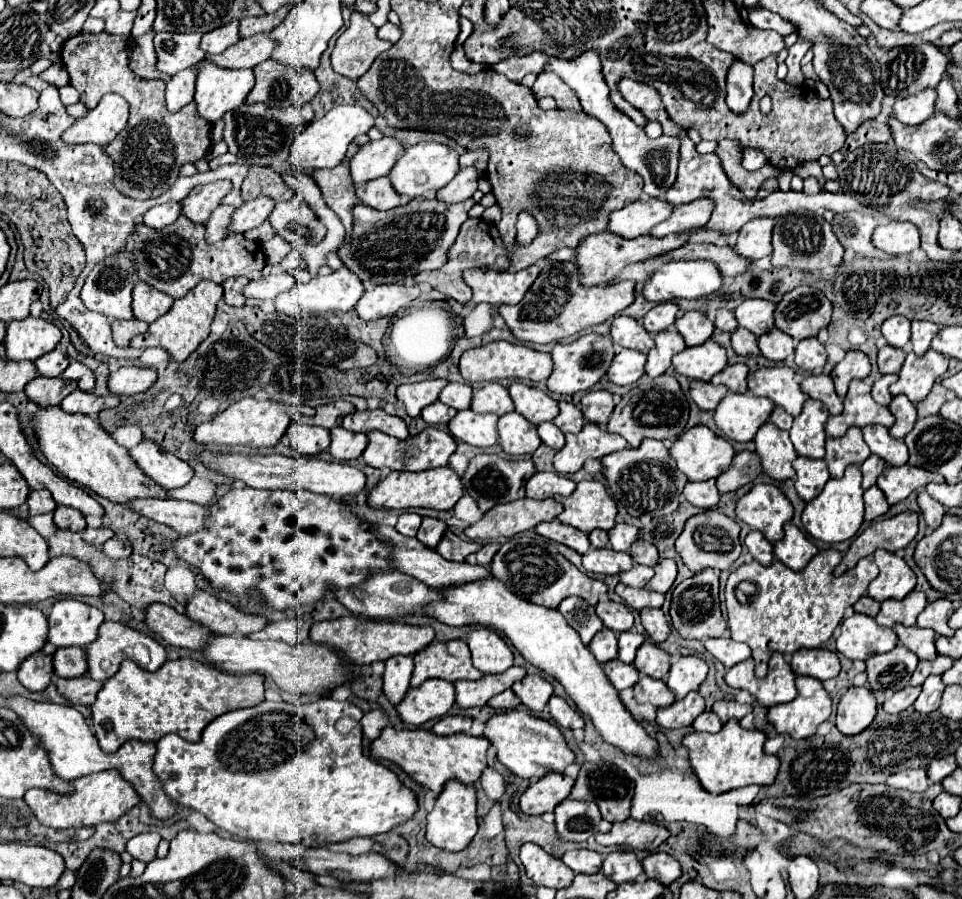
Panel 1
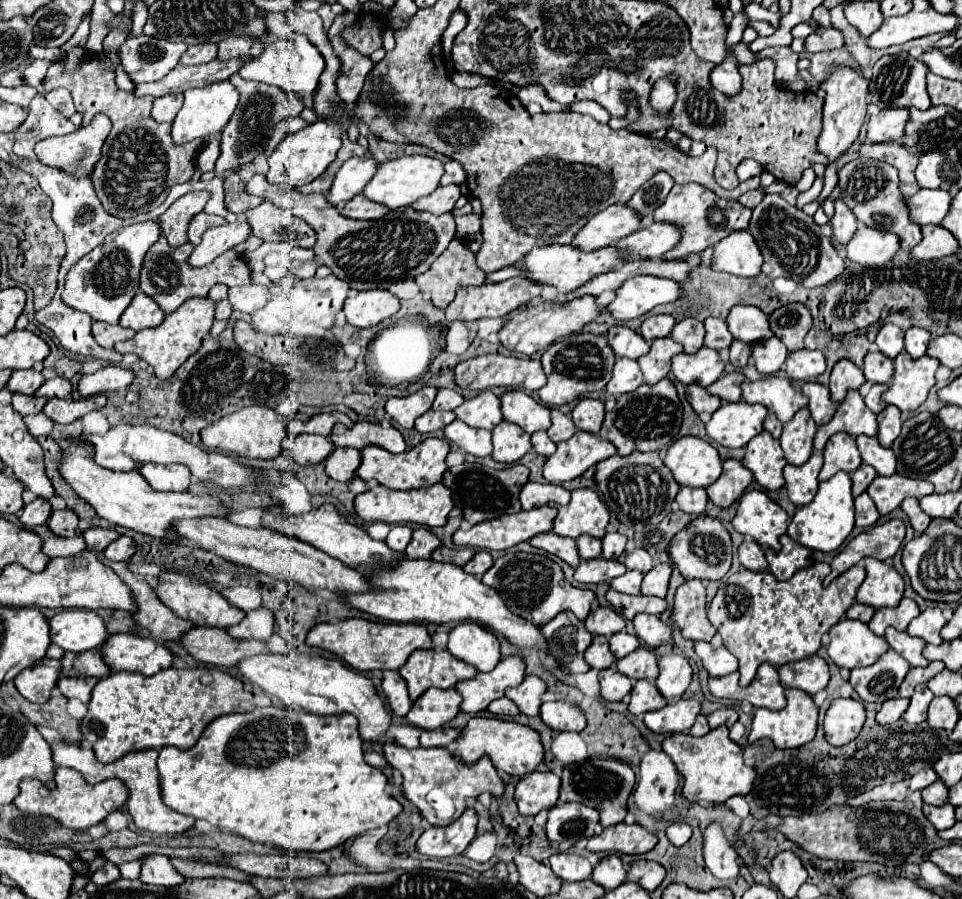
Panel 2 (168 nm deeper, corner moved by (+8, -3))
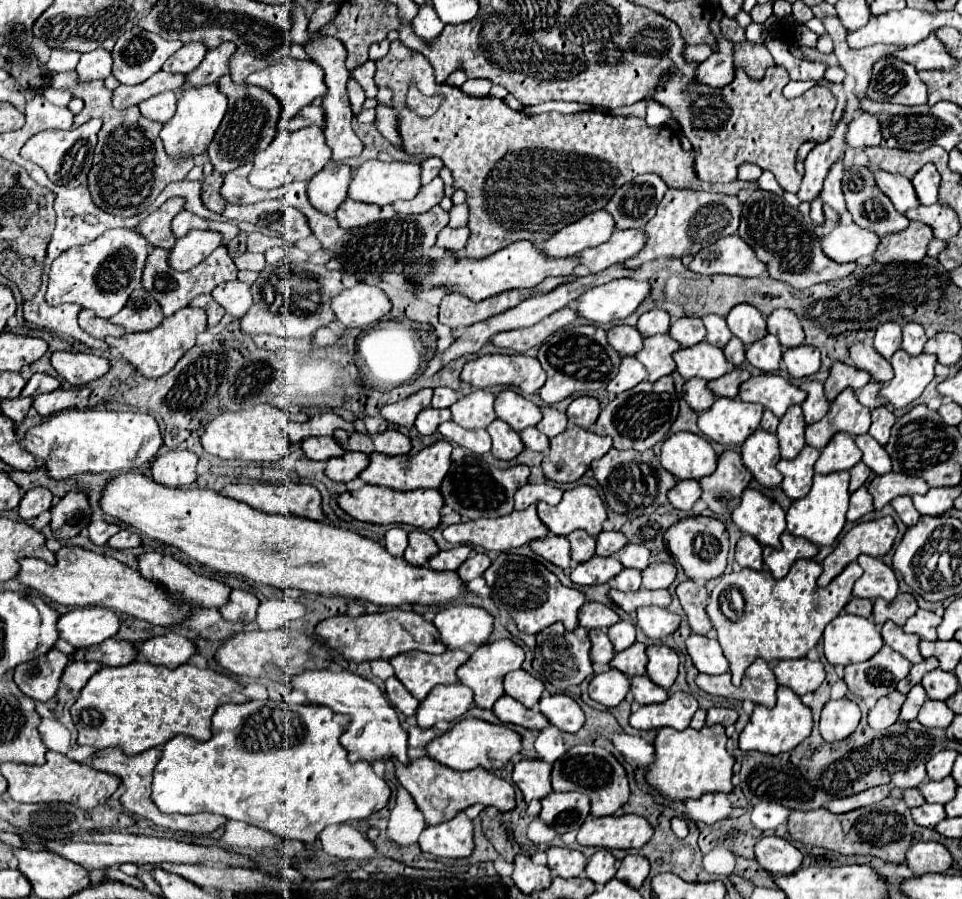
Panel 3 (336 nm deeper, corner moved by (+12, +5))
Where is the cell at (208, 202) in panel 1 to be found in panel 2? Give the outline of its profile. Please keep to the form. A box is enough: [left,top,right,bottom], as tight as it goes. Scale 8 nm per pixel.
[160,192,210,246]

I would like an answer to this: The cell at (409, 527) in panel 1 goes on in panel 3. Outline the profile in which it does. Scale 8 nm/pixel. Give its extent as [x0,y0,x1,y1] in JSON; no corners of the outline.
[384,528,408,558]

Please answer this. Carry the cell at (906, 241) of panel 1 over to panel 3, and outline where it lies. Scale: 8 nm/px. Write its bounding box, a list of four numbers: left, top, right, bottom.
[820,224,878,264]

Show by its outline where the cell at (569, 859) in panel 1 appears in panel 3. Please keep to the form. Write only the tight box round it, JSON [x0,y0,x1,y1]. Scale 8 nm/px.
[546,846,586,878]

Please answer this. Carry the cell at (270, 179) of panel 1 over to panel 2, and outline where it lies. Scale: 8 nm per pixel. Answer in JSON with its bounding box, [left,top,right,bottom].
[224,172,264,214]

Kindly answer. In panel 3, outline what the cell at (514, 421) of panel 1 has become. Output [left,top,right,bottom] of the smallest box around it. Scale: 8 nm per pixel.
[488,420,524,460]

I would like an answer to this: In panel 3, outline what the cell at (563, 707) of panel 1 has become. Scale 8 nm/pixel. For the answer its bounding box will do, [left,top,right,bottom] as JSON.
[540,694,584,734]

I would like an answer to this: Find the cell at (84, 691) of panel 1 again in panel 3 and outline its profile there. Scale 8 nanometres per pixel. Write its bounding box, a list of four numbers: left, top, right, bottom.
[62,662,100,692]

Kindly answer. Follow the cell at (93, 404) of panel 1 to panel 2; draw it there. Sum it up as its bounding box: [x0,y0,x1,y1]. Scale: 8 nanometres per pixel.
[44,396,106,424]

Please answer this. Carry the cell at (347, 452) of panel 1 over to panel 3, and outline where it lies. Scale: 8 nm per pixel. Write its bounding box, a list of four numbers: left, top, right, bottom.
[326,452,370,482]

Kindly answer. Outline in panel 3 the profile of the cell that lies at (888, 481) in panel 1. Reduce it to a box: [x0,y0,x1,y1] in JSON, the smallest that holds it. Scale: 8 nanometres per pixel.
[868,474,928,510]

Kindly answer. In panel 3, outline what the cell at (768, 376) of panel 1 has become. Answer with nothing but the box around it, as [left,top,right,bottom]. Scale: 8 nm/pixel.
[740,374,806,418]

